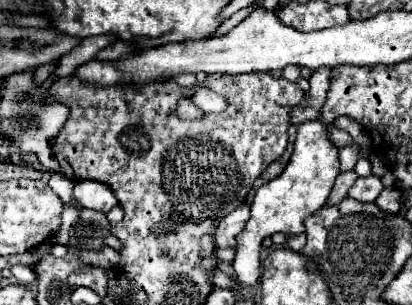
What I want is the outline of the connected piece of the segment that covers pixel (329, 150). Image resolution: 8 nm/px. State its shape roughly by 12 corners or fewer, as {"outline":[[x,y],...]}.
{"outline":[[320,119],[298,125],[290,163],[256,191],[234,275],[260,277],[260,245],[304,233],[328,201],[338,149]]}

